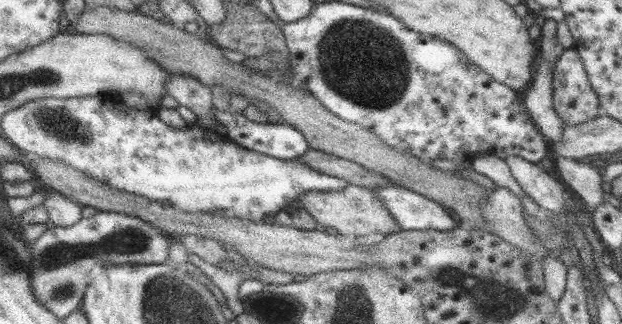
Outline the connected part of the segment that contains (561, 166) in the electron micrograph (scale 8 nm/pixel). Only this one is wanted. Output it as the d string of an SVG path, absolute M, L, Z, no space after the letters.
M559 156L555 159L555 166L562 182L569 191L577 194L577 198L581 198L580 202L584 204L584 208L595 210L605 201L606 195L601 189L603 166L597 160L589 164L579 164Z

